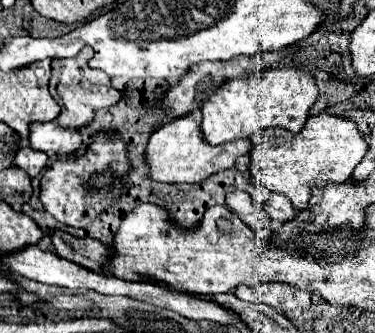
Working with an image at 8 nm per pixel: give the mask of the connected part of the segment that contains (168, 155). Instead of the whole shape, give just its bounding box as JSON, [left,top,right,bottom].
[147,115,253,183]

